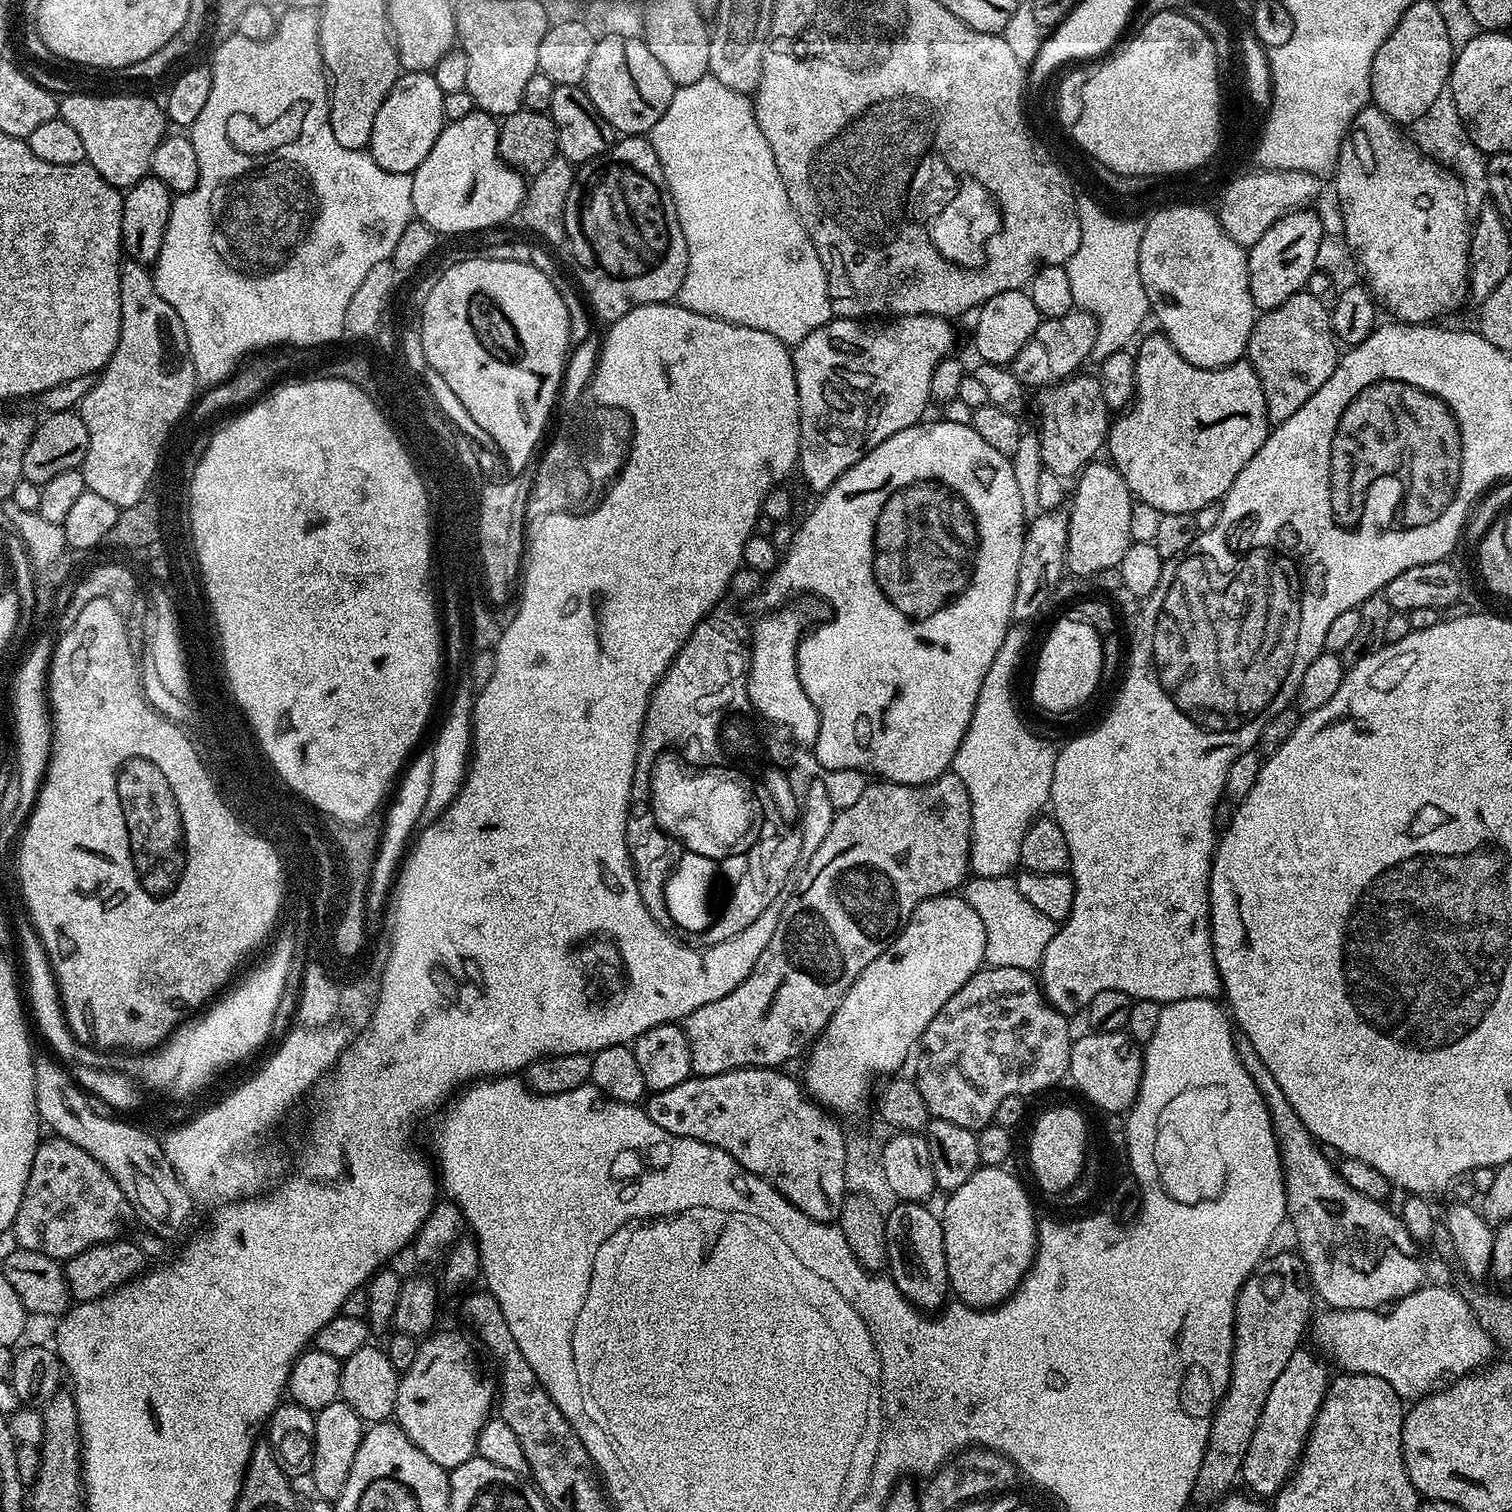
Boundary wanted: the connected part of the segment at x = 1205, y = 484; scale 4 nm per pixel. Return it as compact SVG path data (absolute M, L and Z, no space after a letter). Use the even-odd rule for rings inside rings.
M1148 336L1134 356L1134 399L1123 414L1111 421L1106 452L1122 474L1136 500L1165 512L1191 512L1207 504L1223 501L1234 478L1258 454L1266 442L1270 421L1260 379L1251 364L1237 362L1225 368L1196 368L1168 341L1167 336Z

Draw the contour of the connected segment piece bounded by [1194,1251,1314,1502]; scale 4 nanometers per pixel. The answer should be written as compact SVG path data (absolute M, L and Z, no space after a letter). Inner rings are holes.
M1295 1251L1280 1252L1277 1256L1269 1255L1260 1261L1256 1268L1248 1275L1240 1292L1236 1295L1236 1317L1232 1323L1232 1373L1230 1382L1224 1390L1224 1397L1220 1399L1215 1412L1212 1413L1212 1425L1208 1435L1208 1445L1202 1458L1202 1466L1198 1470L1195 1499L1217 1501L1229 1491L1232 1483L1237 1483L1240 1468L1244 1464L1244 1455L1254 1438L1254 1430L1258 1418L1262 1414L1262 1406L1266 1406L1266 1394L1270 1394L1270 1386L1278 1374L1290 1362L1290 1358L1301 1347L1300 1335L1305 1335L1310 1315L1313 1313L1312 1300L1314 1289L1308 1278L1308 1267Z

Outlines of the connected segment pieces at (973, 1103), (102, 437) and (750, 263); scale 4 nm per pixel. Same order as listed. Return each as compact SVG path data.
M1014 966L981 967L964 983L962 990L934 1014L930 1026L926 1026L920 1036L914 1081L928 1107L929 1117L979 1130L990 1123L1002 1098L1028 1098L1031 1092L1040 1092L1058 1083L1063 1076L1065 1079L1069 1075L1074 1039L1068 1020L1065 1013L1049 1004L1039 979L1031 971Z
M125 259L120 273L118 346L99 373L90 394L86 394L78 406L88 431L88 449L82 465L87 491L102 494L102 498L114 502L117 510L129 508L145 499L147 492L144 491L153 483L153 464L156 462L157 449L160 449L161 441L164 440L164 431L177 414L184 416L193 407L196 388L196 367L182 318L178 318L174 306L170 306L170 302L158 294L153 273L137 260Z
M711 74L704 76L698 82L690 82L690 86L677 88L666 114L662 114L662 118L658 118L658 122L652 127L650 143L658 154L658 162L664 171L664 183L667 184L668 192L672 196L676 217L682 226L682 234L686 238L688 247L688 269L678 293L679 303L683 307L703 316L712 316L716 320L725 320L731 324L741 324L747 328L762 330L766 334L774 334L774 338L789 346L800 344L802 338L806 338L806 334L818 330L818 326L827 324L833 319L828 279L826 270L822 266L822 258L818 258L818 250L814 250L814 242L806 234L786 194L782 174L778 174L778 166L770 150L770 142L766 142L765 136L762 135L762 130L756 121L753 101L747 95L730 90L730 86L722 86L722 82L718 82L718 78L714 78Z

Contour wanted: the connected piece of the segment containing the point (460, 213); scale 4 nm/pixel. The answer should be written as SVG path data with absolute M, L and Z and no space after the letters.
M473 110L462 118L448 120L430 154L411 173L415 219L444 234L476 232L515 217L524 203L526 180L500 159L500 129L492 113Z

